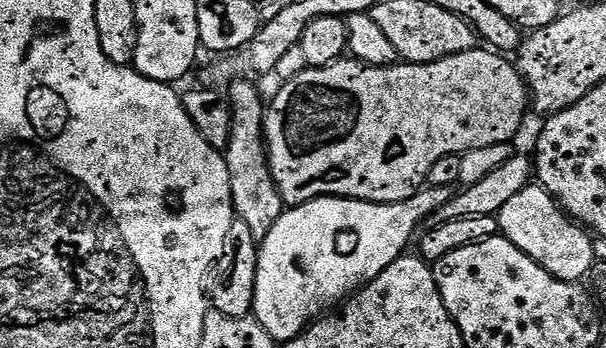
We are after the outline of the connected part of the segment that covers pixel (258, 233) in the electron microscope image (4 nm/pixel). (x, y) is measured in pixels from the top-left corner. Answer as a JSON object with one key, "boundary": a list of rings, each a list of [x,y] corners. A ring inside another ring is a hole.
{"boundary":[[[235,81],[230,84],[231,100],[231,136],[225,152],[229,169],[229,185],[231,186],[231,206],[236,216],[253,229],[256,239],[262,241],[273,225],[283,215],[285,204],[277,185],[273,181],[271,166],[267,163],[267,140],[263,133],[265,118],[265,99],[251,81]]]}

